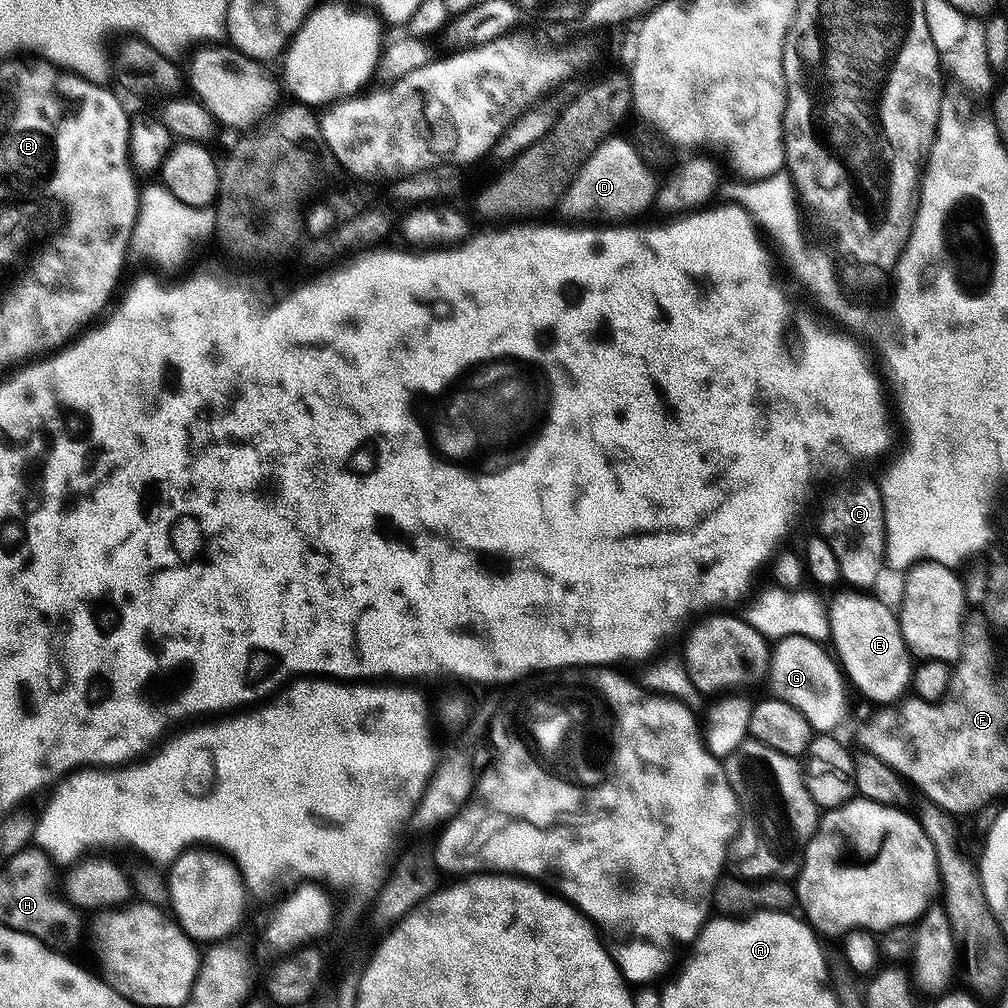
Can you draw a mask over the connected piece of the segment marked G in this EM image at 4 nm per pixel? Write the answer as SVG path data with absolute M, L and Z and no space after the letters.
M808 637L777 639L770 652L770 667L766 677L767 691L780 692L777 700L790 702L790 706L794 706L804 715L806 722L810 722L816 734L835 733L835 728L843 722L848 712L846 678L833 653L824 647L821 641Z

